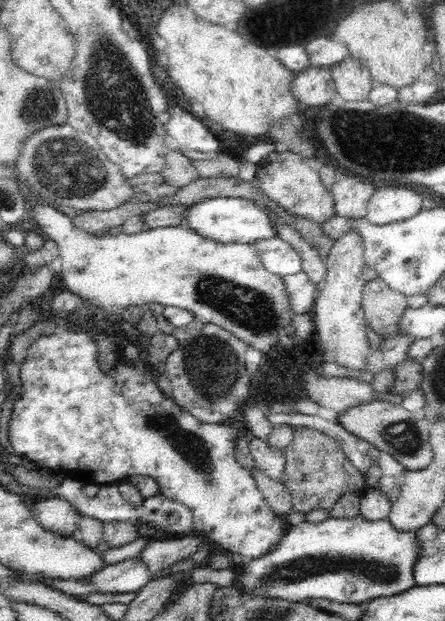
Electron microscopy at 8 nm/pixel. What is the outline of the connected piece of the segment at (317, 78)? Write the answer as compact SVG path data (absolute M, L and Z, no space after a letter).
M310 65L297 73L292 83L292 95L305 109L325 105L337 99L331 67Z

